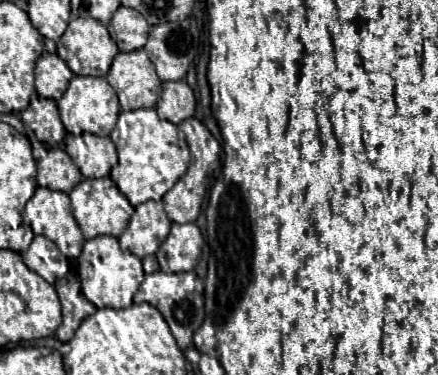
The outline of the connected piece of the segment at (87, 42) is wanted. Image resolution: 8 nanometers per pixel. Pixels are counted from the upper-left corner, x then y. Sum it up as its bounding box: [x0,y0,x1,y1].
[57,19,119,77]

